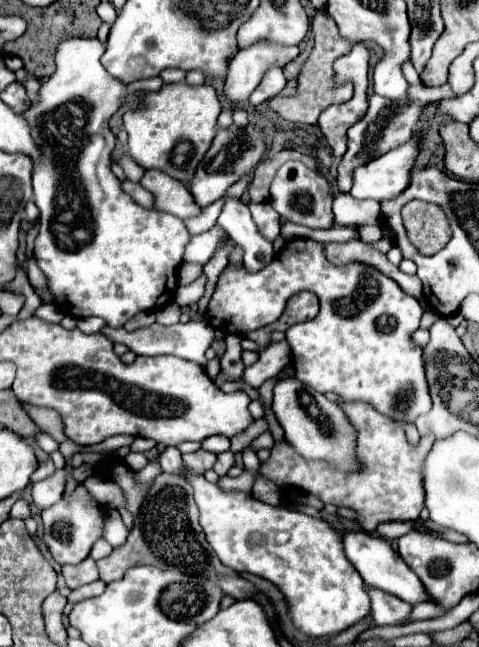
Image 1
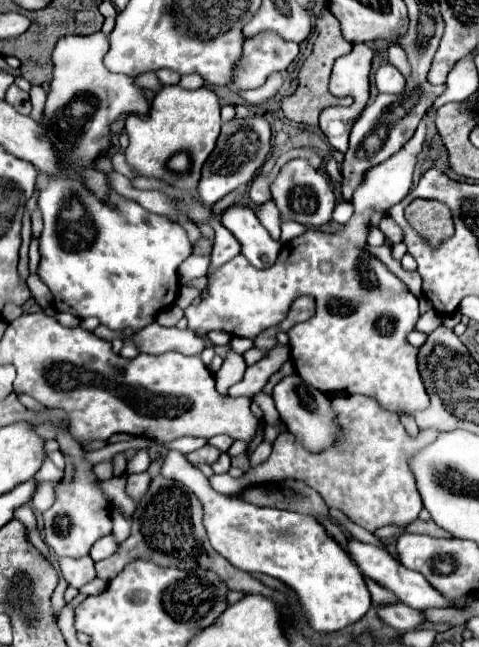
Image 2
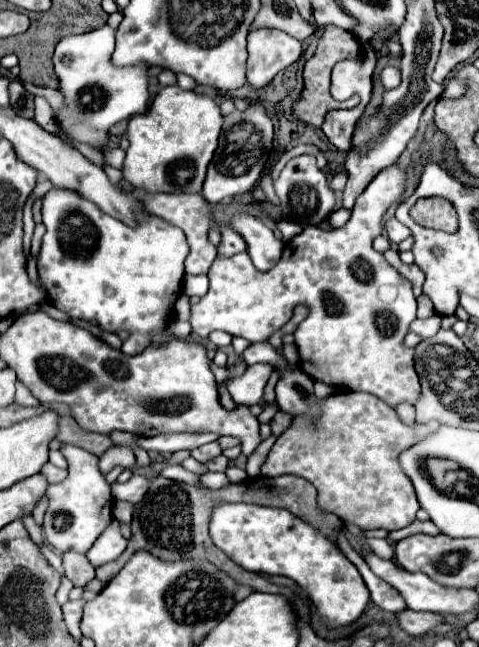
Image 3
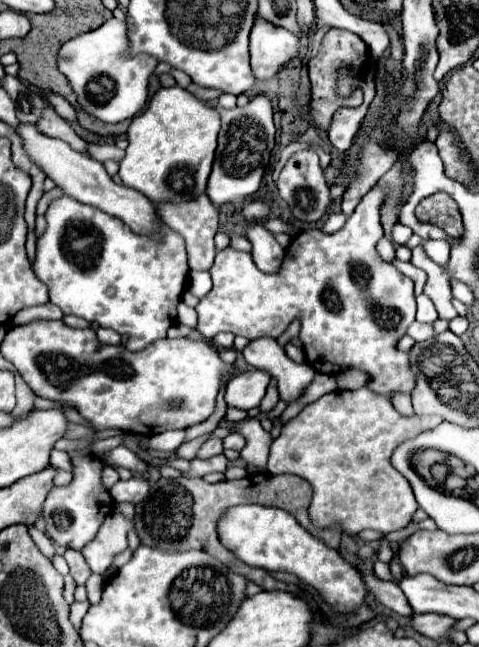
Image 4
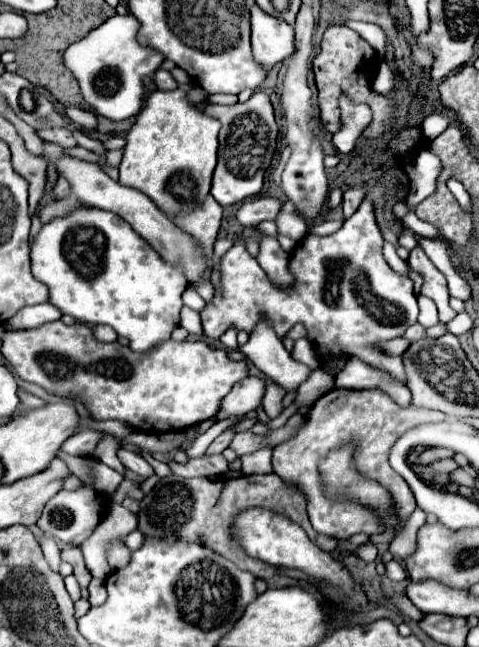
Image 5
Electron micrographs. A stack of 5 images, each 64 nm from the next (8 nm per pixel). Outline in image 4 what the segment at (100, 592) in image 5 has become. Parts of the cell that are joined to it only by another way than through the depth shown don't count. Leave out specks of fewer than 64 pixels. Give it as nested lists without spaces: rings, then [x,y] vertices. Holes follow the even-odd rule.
[[[92,574],[86,584],[87,598],[91,605],[97,604],[101,600],[104,589],[104,580],[101,576]]]

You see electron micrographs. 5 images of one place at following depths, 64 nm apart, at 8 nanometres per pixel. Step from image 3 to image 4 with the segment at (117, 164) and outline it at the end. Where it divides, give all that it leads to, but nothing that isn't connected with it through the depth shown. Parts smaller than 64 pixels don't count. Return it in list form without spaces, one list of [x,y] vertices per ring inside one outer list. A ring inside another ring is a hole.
[[[88,144],[88,152],[92,158],[100,162],[106,162],[106,160],[120,162],[124,158],[124,150],[120,150],[118,146],[108,146],[108,144]]]

